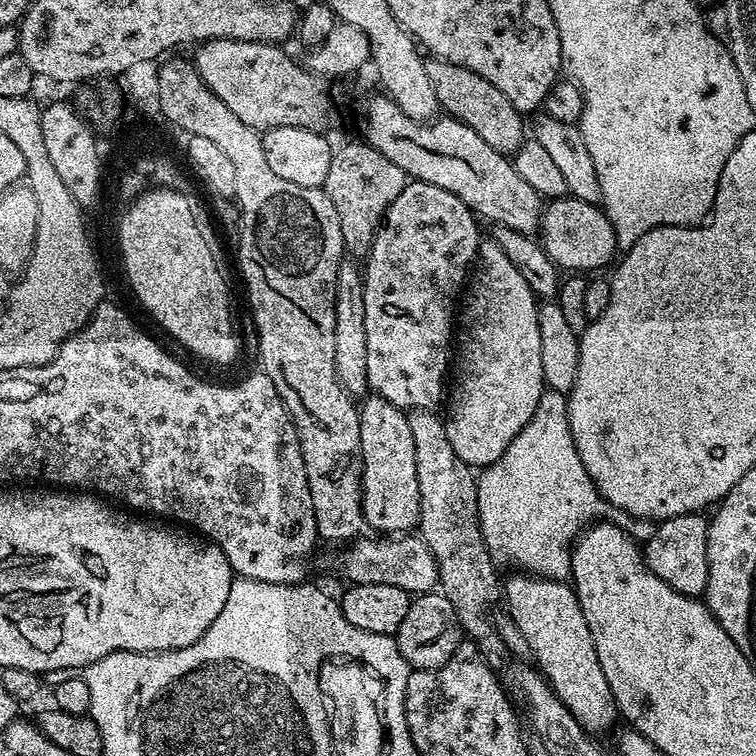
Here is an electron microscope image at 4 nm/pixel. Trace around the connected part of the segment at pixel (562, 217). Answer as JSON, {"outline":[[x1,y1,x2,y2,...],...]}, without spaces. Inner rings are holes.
{"outline":[[565,196,562,200,548,200,540,217,539,239,546,254,557,268,572,274,592,274,595,268,613,263,617,255,615,230,603,207],[612,255,613,260,612,260],[568,268,568,269,567,269]]}

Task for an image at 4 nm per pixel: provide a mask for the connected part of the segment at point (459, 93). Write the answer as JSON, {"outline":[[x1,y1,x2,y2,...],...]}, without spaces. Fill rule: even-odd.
{"outline":[[428,58,424,65,426,75,434,86,434,95,438,97,441,109,451,119,470,126,470,130,474,130,478,138,485,140,486,146,494,146,494,150,505,154,516,153,518,146,526,139,525,117,510,102,510,98,506,98,506,94,498,90,498,86,490,86,486,78,474,74,474,70,466,70,466,66,454,66,454,62]]}

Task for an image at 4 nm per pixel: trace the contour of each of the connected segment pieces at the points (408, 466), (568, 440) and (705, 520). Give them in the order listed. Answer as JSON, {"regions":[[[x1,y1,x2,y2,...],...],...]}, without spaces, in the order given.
{"regions":[[[375,394,363,397,358,411,362,434,360,509,364,511,365,525,376,534,411,533,420,523,420,495,408,412]],[[545,390,541,394,540,401,530,418,530,422,526,422,526,426,512,439,510,446,506,446,502,458,498,458,493,464,489,464,487,468,479,473,476,481,476,501,478,502,482,538,486,542,488,553,492,555,497,565,513,564,516,567,513,569,523,570,533,576,545,576,547,580,567,581,571,577,573,547,583,529,605,519,604,508,606,509,606,501,601,498,600,491,594,486,590,474,586,474,586,466,582,466,582,458,578,458,578,450,574,446,574,438,570,434,568,398,565,393]],[[699,512,662,520,656,524,656,533,642,544,645,566,655,576,662,578,662,582,666,582,683,596,699,597,706,586,708,577,706,546,709,523,709,517]]]}

